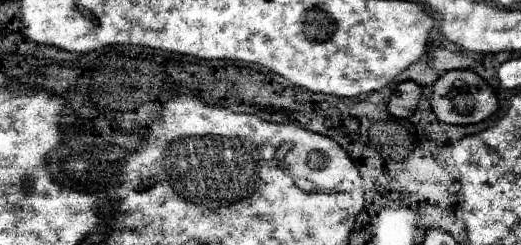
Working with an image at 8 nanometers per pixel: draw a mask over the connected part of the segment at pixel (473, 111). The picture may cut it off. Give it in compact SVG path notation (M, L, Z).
M451 70L433 84L431 108L435 116L445 124L477 124L491 116L497 106L499 104L493 88L471 70Z

